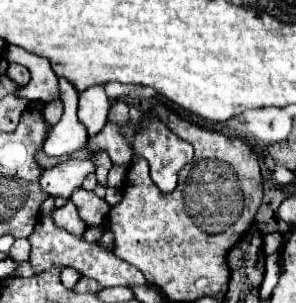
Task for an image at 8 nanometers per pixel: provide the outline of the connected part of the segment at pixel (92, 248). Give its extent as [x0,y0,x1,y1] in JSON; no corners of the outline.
[29,215,147,287]

